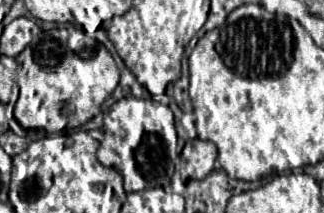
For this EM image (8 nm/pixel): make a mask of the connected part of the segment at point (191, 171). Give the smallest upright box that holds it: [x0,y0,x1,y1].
[181,138,217,179]

